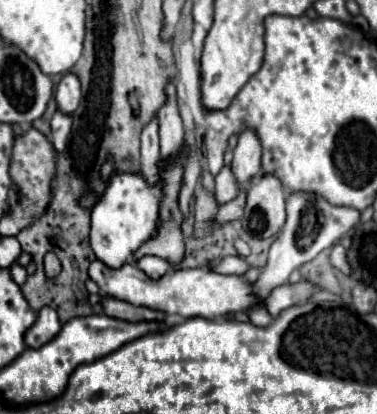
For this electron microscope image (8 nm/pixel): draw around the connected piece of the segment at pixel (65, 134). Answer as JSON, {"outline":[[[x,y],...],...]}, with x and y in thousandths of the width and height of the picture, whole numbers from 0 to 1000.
{"outline":[[[159,268],[143,273],[138,292],[133,292],[133,307],[138,307],[138,326],[133,326],[133,341],[143,350],[143,360],[154,370],[170,365],[175,345],[180,345],[180,331],[186,331],[186,302],[191,302],[191,283],[186,278],[170,278]]]}

